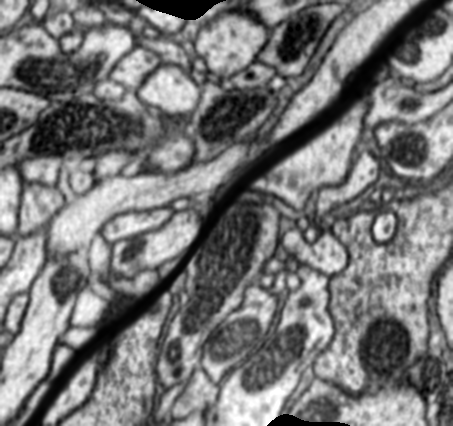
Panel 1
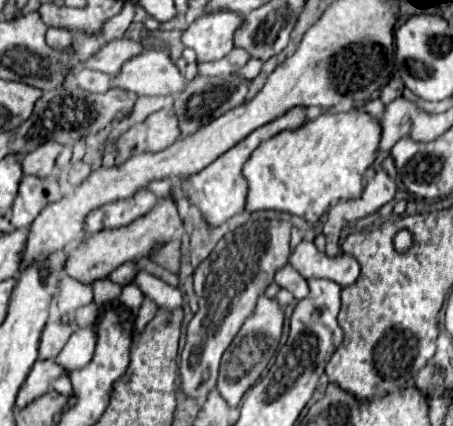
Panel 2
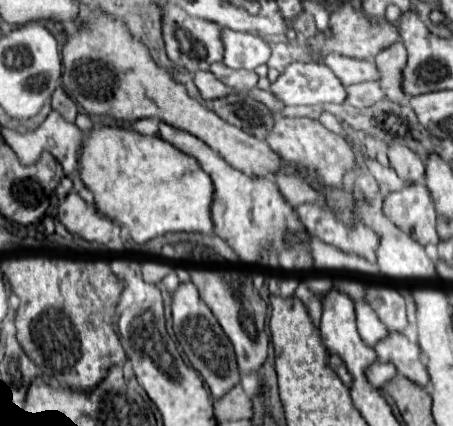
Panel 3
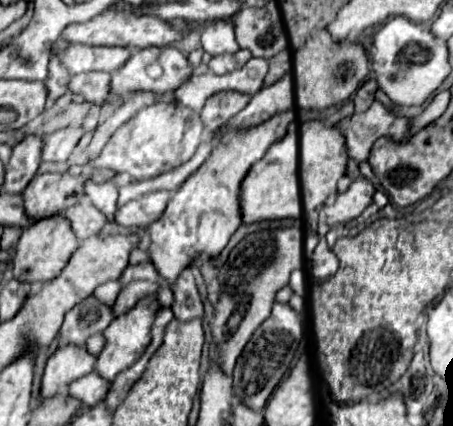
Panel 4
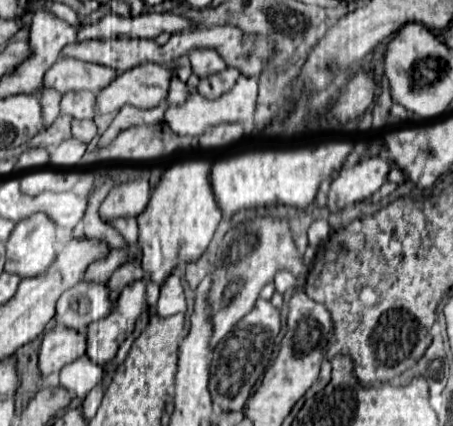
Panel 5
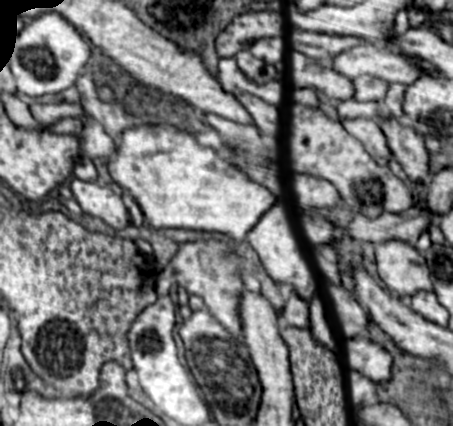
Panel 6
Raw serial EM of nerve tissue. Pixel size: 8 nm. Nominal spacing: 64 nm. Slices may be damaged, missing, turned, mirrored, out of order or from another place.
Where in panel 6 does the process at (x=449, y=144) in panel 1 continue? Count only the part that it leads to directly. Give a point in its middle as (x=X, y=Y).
(x=31, y=161)

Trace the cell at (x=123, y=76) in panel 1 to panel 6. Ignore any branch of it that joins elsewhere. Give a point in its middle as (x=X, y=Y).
(x=363, y=59)

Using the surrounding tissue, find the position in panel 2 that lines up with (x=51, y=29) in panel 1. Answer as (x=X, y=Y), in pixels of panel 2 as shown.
(x=37, y=16)

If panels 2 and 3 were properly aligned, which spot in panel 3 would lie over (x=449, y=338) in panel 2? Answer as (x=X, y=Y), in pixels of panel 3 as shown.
(x=3, y=325)

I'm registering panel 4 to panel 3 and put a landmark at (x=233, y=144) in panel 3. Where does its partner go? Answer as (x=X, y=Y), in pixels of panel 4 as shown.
(x=232, y=133)

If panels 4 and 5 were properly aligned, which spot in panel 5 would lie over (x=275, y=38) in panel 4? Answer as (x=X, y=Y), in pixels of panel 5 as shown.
(x=265, y=54)

